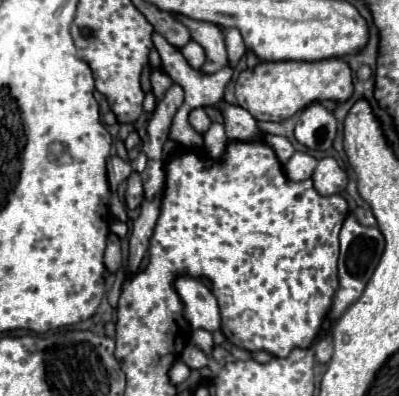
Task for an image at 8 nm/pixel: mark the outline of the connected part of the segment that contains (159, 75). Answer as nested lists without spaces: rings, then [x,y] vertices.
[[[154,71],[152,77],[150,77],[150,81],[152,81],[152,91],[154,91],[154,93],[166,91],[166,89],[172,85],[170,77],[166,77],[162,71]]]

